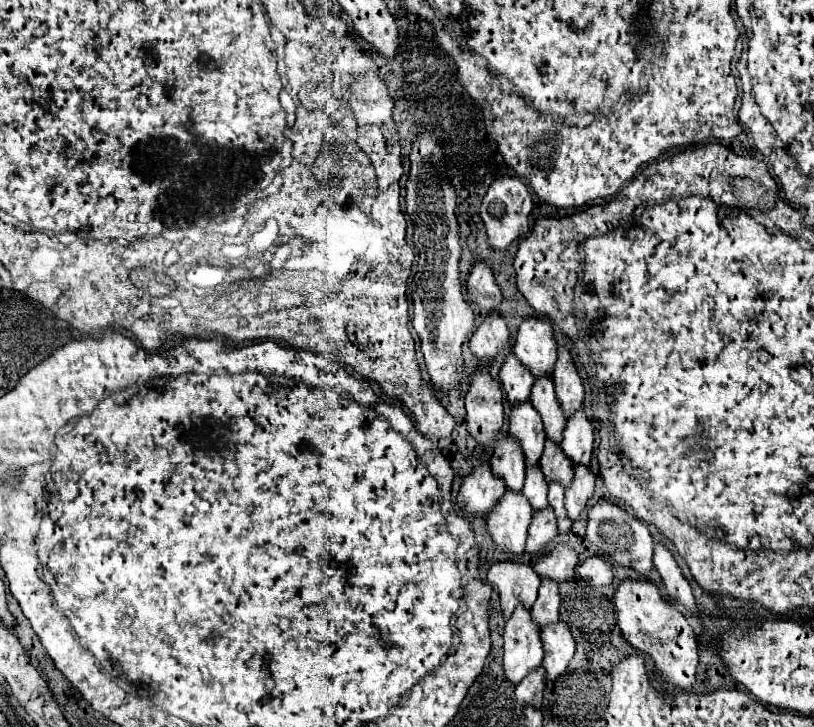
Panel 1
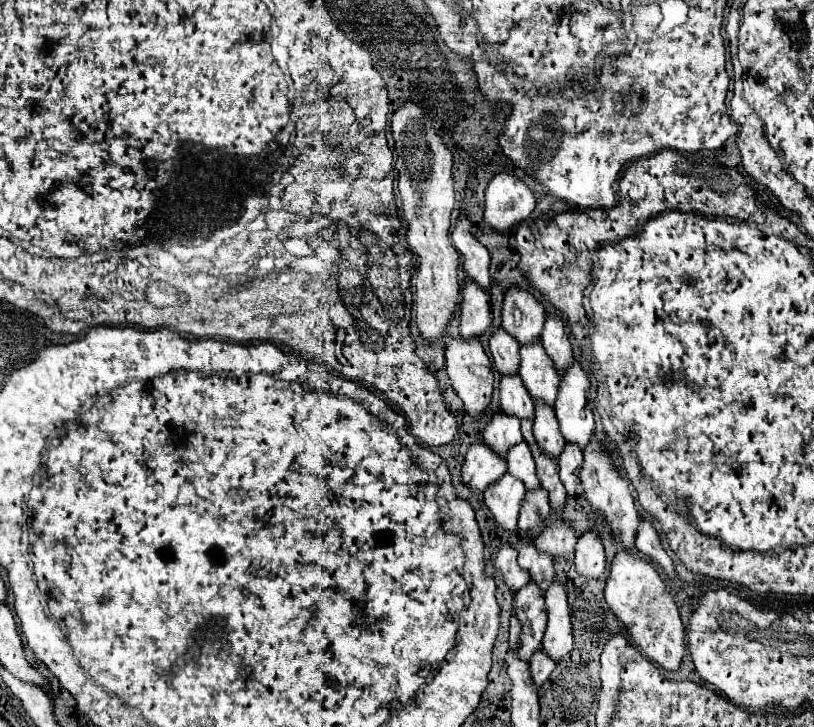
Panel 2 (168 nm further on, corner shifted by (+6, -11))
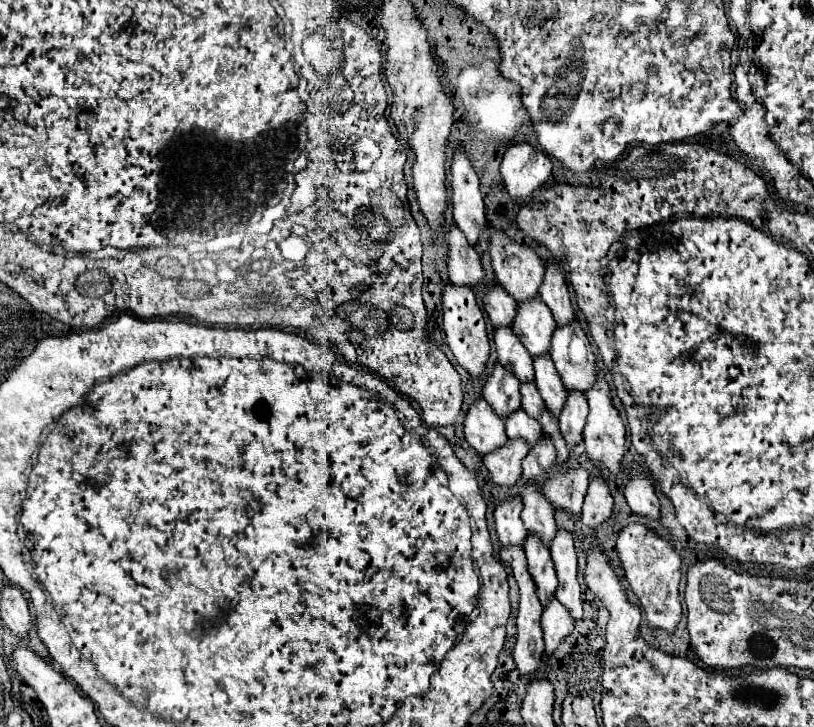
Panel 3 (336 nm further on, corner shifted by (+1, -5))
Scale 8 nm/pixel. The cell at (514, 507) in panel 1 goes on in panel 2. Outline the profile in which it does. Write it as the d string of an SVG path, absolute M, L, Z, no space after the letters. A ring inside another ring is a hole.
M506 473L502 479L496 481L496 485L490 485L490 489L486 489L484 503L492 511L498 525L502 525L508 531L514 531L524 493L526 493L526 487L522 485L522 481Z

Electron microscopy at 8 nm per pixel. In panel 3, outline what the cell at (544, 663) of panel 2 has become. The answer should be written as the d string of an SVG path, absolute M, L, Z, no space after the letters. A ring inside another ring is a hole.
M551 599L541 615L541 629L545 639L545 655L553 655L559 643L573 631L571 619L567 619L567 609L557 599Z

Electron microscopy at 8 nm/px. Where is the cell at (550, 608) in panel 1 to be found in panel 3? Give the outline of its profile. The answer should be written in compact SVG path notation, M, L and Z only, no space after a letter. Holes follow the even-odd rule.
M527 483L521 487L523 497L523 513L521 521L525 523L529 533L535 533L545 547L551 547L551 541L557 533L557 525L553 519L553 507L547 503L543 491L537 483Z

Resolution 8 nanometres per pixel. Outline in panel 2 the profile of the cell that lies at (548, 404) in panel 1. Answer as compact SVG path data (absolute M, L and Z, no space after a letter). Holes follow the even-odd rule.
M540 341L520 347L518 375L534 399L544 399L548 405L554 405L560 377L554 369L554 361L550 361Z

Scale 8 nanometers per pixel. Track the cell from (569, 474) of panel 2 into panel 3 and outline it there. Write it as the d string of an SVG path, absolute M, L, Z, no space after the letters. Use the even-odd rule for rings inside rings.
M569 395L565 409L559 417L559 429L561 435L567 443L569 449L573 449L575 445L579 445L583 441L583 427L585 427L585 419L587 419L587 399L579 399L579 395Z

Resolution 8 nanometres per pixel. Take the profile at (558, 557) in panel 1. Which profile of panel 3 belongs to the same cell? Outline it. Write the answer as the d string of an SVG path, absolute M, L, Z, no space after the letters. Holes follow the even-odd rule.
M567 469L567 471L555 471L555 475L549 475L549 479L543 485L543 493L553 505L553 509L561 509L571 513L573 517L581 515L583 499L587 495L589 487L589 473L585 469Z

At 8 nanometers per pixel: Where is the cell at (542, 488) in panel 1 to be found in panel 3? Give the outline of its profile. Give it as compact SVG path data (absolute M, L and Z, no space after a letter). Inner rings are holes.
M519 411L519 415L513 415L505 423L505 429L509 439L523 439L529 449L533 449L541 437L539 423L535 423L535 419L531 419L529 415L525 415L525 411Z

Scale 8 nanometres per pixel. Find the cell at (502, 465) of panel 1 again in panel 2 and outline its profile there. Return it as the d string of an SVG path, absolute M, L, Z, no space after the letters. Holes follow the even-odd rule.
M498 409L484 427L482 437L502 459L506 459L508 449L522 441L520 421L516 421L516 417L506 417L506 413Z

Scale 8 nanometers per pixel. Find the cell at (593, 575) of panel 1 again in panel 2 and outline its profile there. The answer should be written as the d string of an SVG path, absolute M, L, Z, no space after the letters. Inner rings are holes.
M586 529L574 549L574 563L576 573L586 579L598 579L604 573L606 559L604 559L604 547L600 541L600 533L596 529Z

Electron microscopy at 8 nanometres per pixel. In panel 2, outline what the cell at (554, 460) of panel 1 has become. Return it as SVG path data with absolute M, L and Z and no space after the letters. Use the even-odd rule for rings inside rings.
M534 405L536 417L534 417L534 437L542 451L548 455L558 457L560 449L564 447L564 437L560 433L558 419L554 415L554 409L546 409L546 405Z

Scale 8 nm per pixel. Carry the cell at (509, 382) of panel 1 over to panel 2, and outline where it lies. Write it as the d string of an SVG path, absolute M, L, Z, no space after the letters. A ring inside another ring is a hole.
M498 327L490 337L490 353L500 375L518 373L518 341Z

